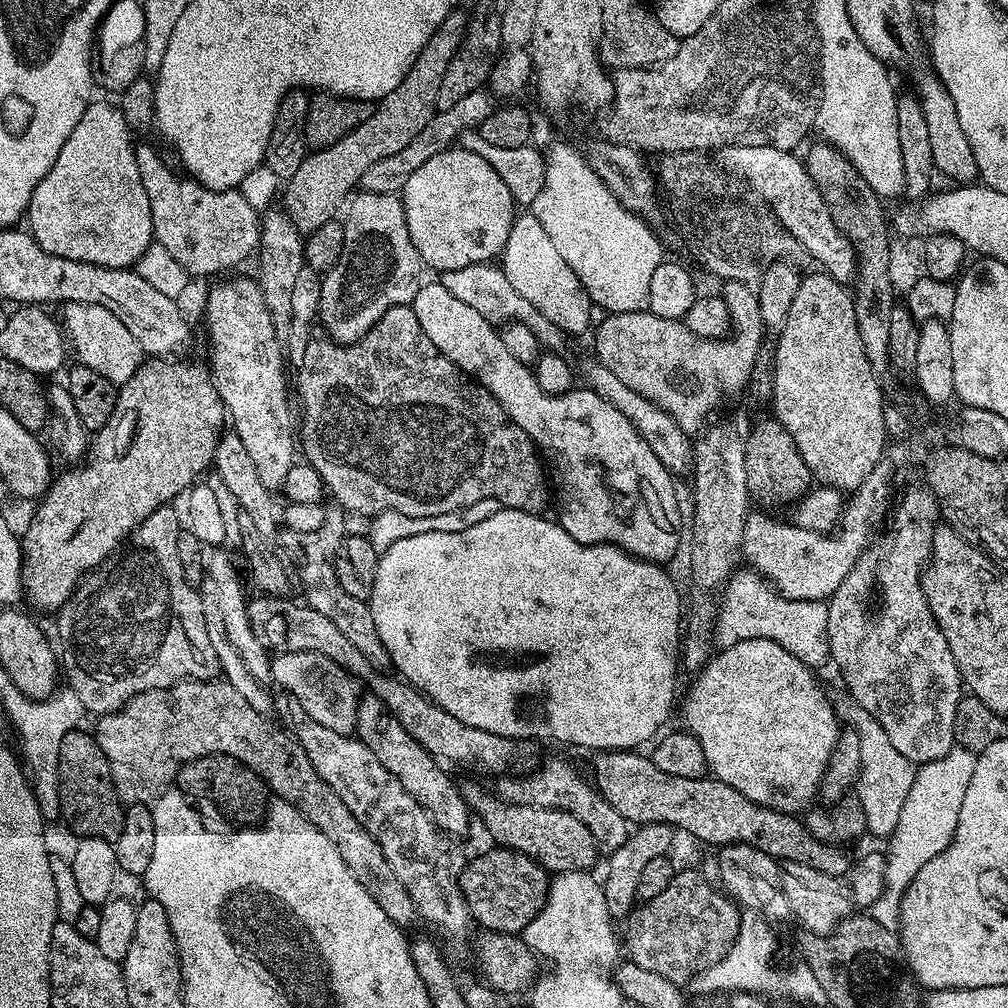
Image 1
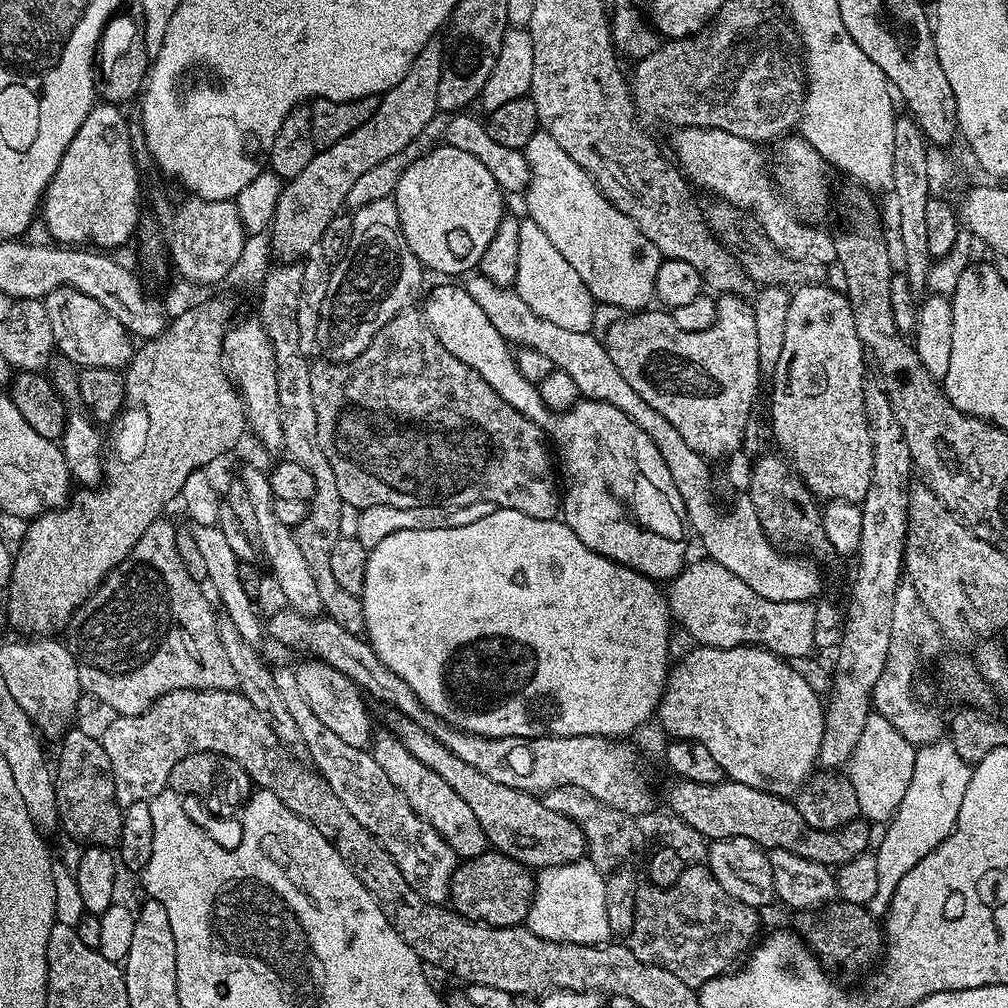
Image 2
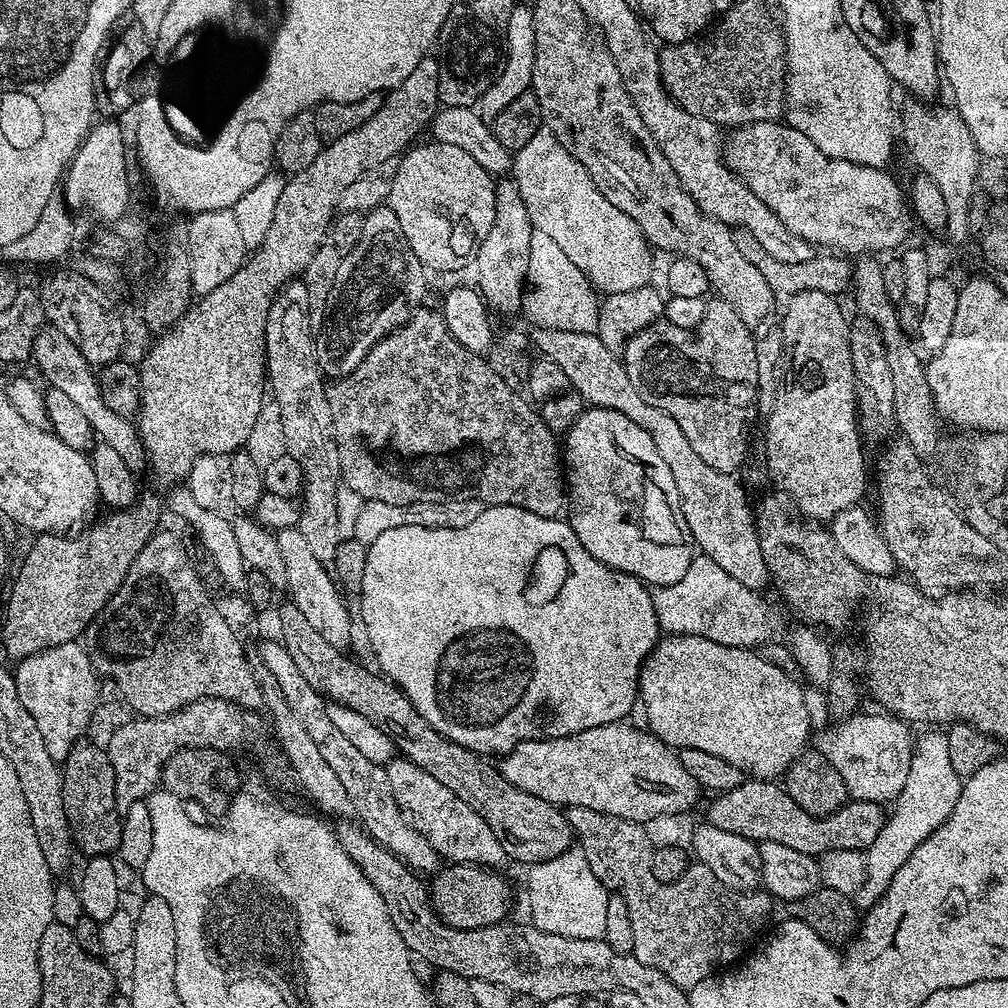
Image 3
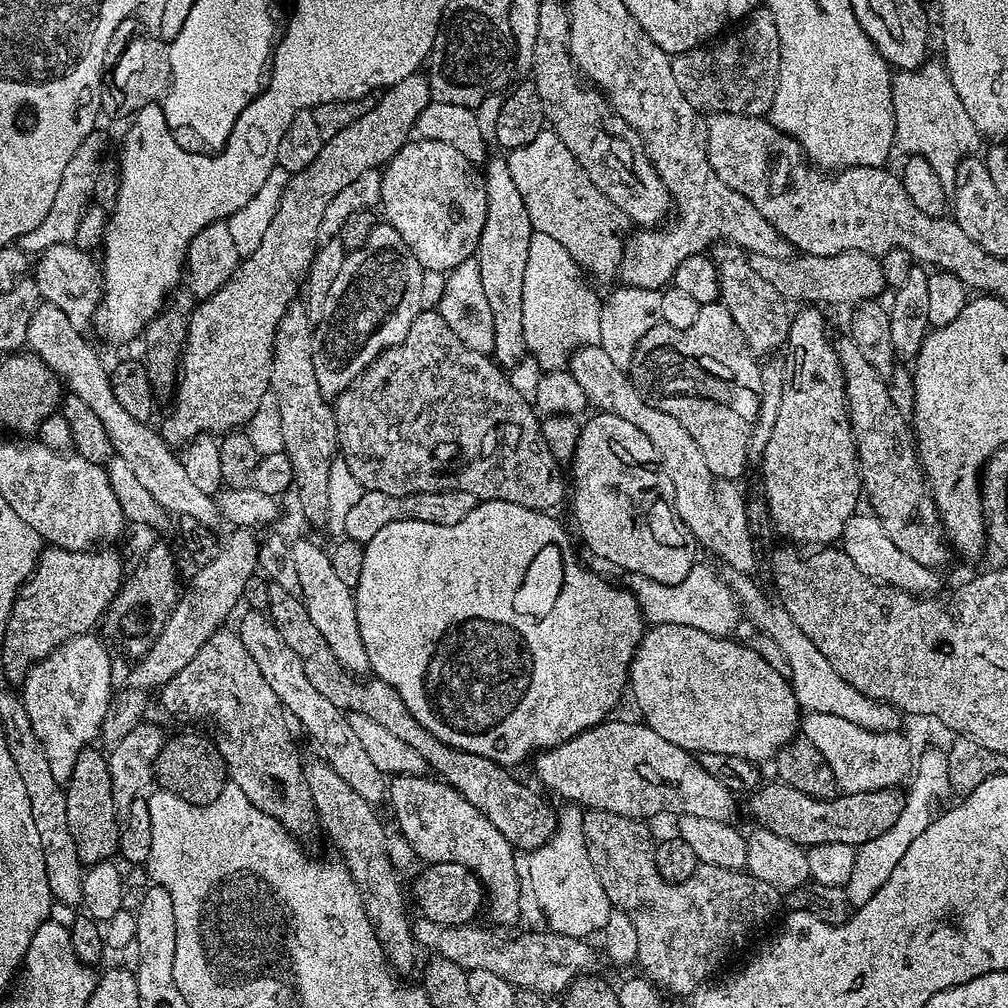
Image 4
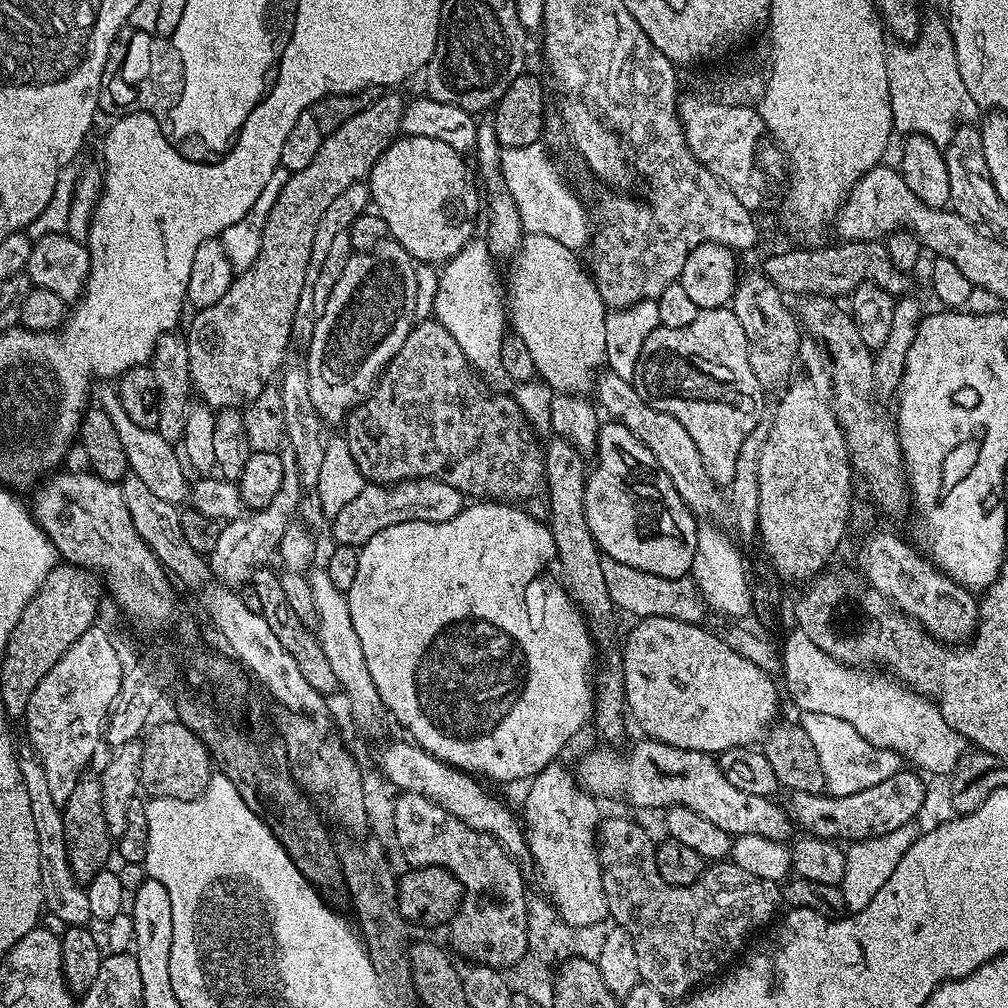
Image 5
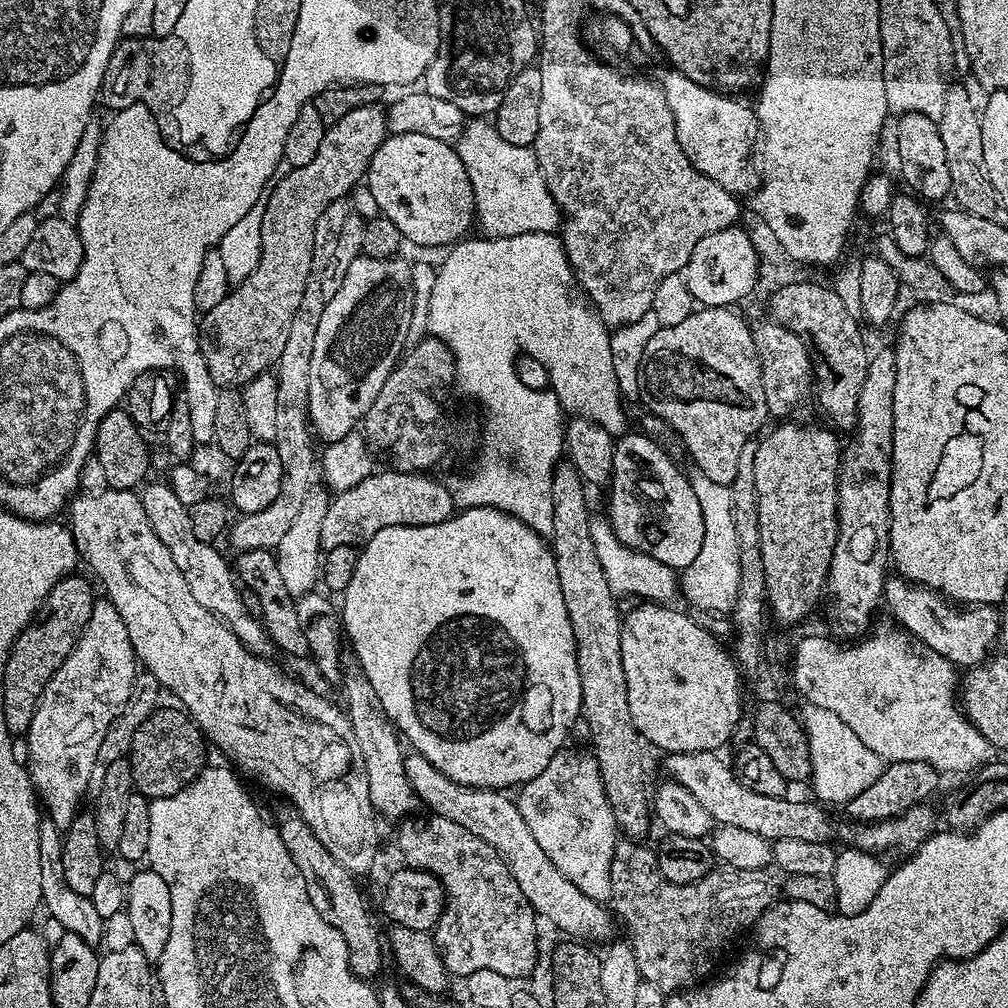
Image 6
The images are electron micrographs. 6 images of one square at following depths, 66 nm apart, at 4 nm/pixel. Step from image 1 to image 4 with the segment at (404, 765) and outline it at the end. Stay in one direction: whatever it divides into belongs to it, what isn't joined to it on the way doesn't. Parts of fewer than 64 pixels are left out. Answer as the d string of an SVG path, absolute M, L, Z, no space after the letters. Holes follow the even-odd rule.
M429 775L394 776L386 788L387 803L392 803L392 812L396 815L396 824L404 835L406 843L412 847L412 852L418 859L428 864L438 862L458 862L466 866L473 876L480 881L483 895L486 897L486 912L496 924L512 924L520 916L520 884L522 888L522 872L516 869L516 856L513 846L502 838L502 830L490 822L490 818L482 815L476 807L462 794L455 792L452 787L438 778Z

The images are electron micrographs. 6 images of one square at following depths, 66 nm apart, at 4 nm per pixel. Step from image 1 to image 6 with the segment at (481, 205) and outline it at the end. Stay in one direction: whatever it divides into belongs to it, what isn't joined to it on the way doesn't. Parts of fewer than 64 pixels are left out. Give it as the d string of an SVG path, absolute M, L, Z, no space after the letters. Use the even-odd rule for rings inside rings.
M427 134L389 135L374 150L374 158L368 167L366 185L372 200L377 204L379 215L384 216L394 226L398 226L401 237L420 248L447 249L465 235L468 226L474 222L475 204L473 202L470 178L466 166L456 152L455 147L447 140L429 138Z

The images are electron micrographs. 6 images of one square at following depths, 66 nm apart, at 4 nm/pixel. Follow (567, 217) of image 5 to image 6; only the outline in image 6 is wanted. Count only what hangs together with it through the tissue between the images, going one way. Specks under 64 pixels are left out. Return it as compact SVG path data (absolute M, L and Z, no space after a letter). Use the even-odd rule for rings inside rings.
M484 118L469 119L464 125L459 140L455 141L454 147L466 166L475 204L474 216L478 221L478 226L480 222L480 228L484 231L481 233L485 237L517 236L531 232L555 233L561 227L560 207L554 202L542 178L542 170L538 166L536 153L532 148L510 146L510 142L506 142L498 134L495 123Z

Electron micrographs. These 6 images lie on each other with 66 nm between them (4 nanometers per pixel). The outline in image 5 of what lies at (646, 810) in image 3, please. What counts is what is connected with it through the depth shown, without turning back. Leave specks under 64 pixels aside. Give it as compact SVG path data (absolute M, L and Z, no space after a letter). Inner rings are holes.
M640 738L629 752L619 752L621 749L616 746L600 747L604 748L590 749L574 767L580 787L592 796L617 796L629 800L636 808L667 810L681 804L694 810L694 814L702 814L706 822L714 822L718 830L733 838L758 834L758 838L781 842L793 839L794 825L787 807L775 804L777 801L767 796L746 794L746 790L735 788L717 766L715 755L682 750L651 738Z

